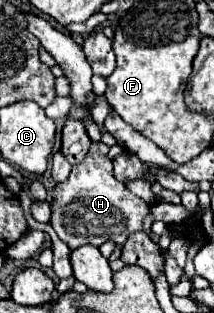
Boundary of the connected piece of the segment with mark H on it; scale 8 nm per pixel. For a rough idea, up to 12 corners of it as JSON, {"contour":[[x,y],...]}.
{"contour":[[92,143],[54,187],[50,225],[70,249],[122,245],[150,213]]}

